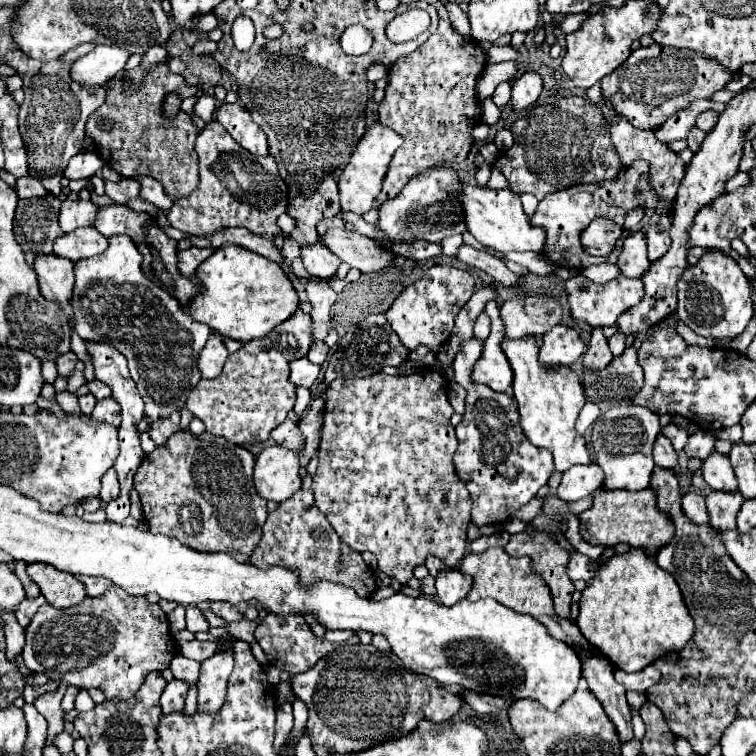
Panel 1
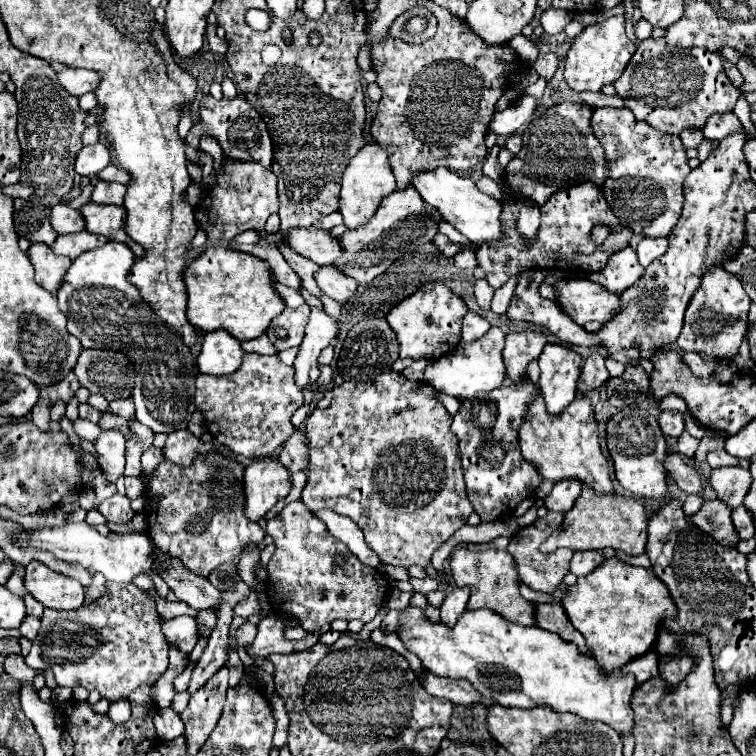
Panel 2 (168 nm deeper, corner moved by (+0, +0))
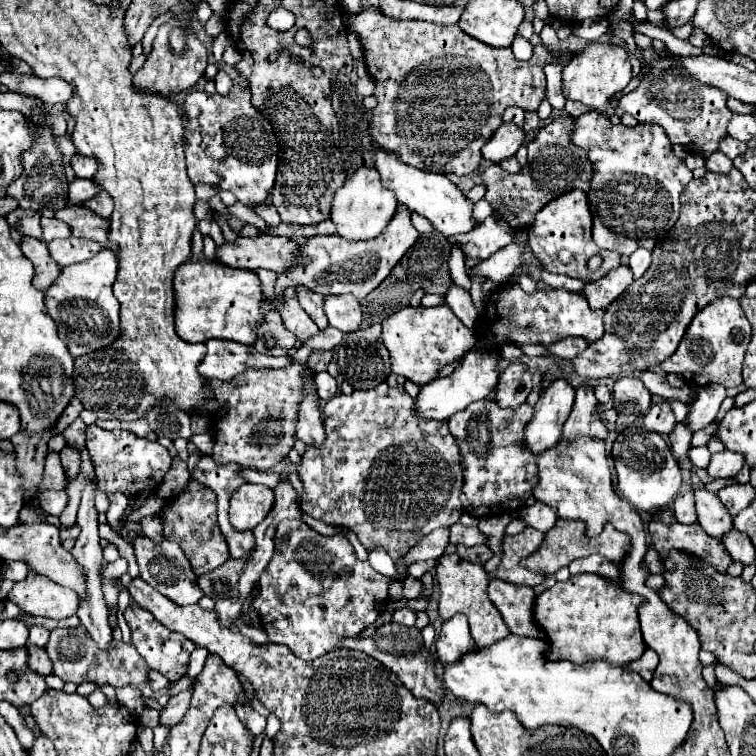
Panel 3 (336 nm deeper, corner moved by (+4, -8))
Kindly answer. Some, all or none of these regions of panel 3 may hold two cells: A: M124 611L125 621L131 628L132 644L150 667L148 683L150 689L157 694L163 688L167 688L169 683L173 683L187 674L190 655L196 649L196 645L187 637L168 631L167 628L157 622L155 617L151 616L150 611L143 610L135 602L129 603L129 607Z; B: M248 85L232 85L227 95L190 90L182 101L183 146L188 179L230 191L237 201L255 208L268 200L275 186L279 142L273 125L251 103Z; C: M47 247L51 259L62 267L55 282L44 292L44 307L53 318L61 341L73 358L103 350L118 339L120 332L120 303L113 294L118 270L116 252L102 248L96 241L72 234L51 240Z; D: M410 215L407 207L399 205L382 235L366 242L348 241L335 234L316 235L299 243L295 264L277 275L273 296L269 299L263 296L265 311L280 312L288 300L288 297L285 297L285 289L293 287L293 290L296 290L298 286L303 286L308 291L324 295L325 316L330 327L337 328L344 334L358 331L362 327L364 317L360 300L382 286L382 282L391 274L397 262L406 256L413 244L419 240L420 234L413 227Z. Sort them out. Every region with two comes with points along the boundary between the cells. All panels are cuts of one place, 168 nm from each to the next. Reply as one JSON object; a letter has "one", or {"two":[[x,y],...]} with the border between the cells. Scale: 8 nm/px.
{"A":{"two":[[150,670],[155,669],[159,671],[170,682]]},"B":"one","C":{"two":[[102,248],[87,260],[62,267]]},"D":{"two":[[325,297],[348,293],[359,300]]}}

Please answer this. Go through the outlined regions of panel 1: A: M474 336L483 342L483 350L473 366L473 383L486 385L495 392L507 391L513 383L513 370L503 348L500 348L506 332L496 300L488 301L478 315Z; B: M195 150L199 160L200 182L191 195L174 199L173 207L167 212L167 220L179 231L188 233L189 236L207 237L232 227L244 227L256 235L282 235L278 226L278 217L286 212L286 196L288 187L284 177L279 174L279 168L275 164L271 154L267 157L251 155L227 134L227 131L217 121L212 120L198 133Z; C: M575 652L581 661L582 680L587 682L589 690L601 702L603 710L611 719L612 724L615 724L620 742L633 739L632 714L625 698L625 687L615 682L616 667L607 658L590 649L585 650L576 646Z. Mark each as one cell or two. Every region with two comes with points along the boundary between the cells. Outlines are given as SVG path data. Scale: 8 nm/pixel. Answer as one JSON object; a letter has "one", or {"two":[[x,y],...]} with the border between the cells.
{"A":{"two":[[484,310],[490,324],[488,335],[483,342]]},"B":"one","C":"one"}

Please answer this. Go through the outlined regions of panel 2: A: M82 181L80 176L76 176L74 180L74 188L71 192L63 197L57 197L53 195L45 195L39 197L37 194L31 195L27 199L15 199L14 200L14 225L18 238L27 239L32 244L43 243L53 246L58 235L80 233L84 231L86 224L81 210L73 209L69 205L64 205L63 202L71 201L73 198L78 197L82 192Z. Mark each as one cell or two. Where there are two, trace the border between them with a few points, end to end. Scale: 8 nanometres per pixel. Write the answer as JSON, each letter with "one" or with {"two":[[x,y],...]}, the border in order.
{"A":{"two":[[62,204],[57,204],[50,211],[49,216],[50,225],[58,234]]}}

